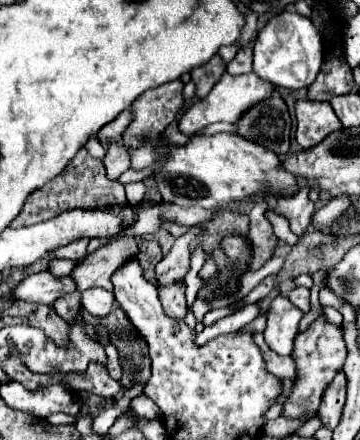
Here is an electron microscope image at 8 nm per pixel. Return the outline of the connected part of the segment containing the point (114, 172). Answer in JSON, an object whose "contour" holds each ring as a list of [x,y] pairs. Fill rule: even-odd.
{"contour":[[[113,144],[113,146],[107,148],[107,154],[103,158],[103,164],[105,164],[105,170],[107,170],[109,180],[115,182],[125,170],[129,170],[129,154],[119,144]]]}

